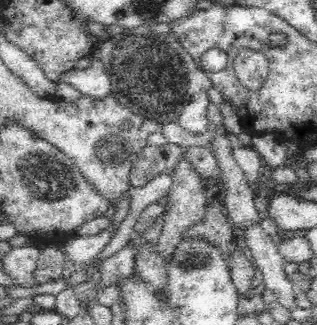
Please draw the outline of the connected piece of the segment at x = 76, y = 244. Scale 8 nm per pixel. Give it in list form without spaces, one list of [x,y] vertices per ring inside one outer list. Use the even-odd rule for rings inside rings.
[[[118,222],[116,226],[110,223],[107,228],[104,228],[98,234],[92,234],[92,236],[71,236],[62,244],[64,252],[75,265],[84,264],[96,257],[101,250],[104,250],[114,240],[114,236],[120,230],[120,226],[122,226],[122,222]]]

